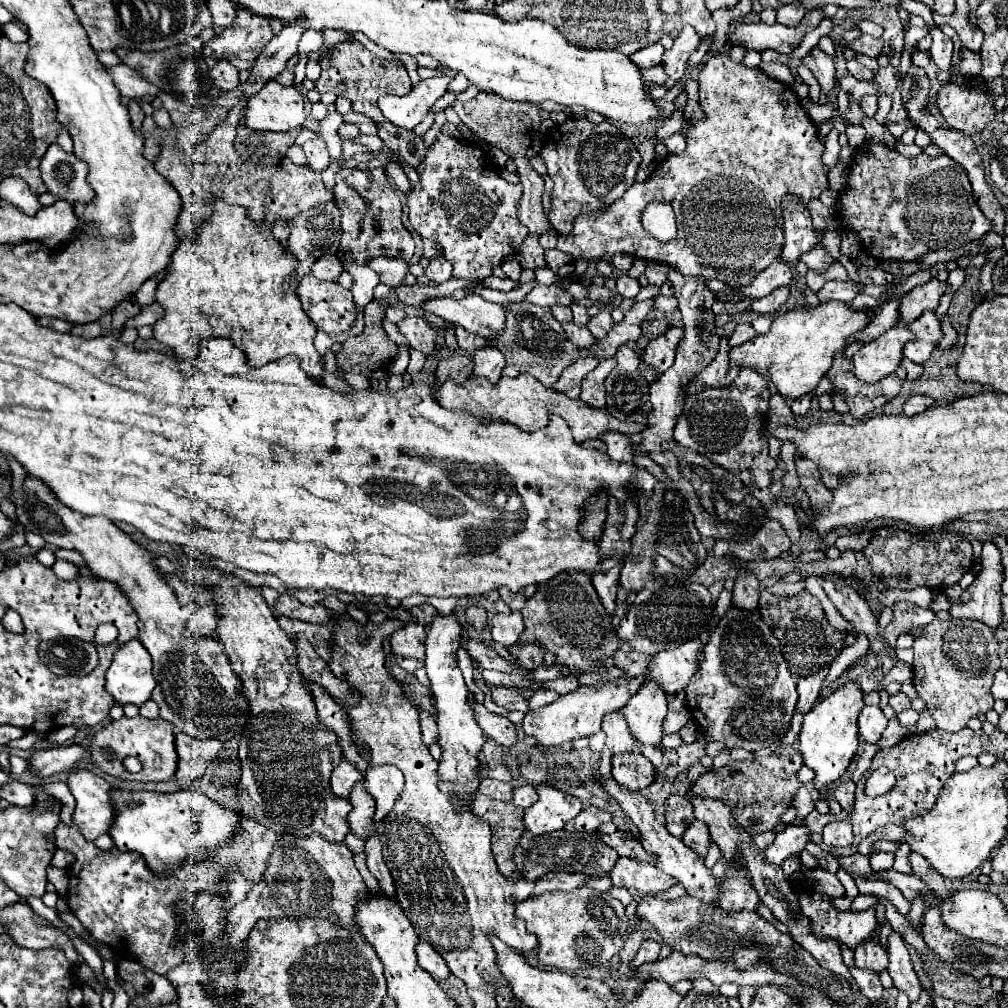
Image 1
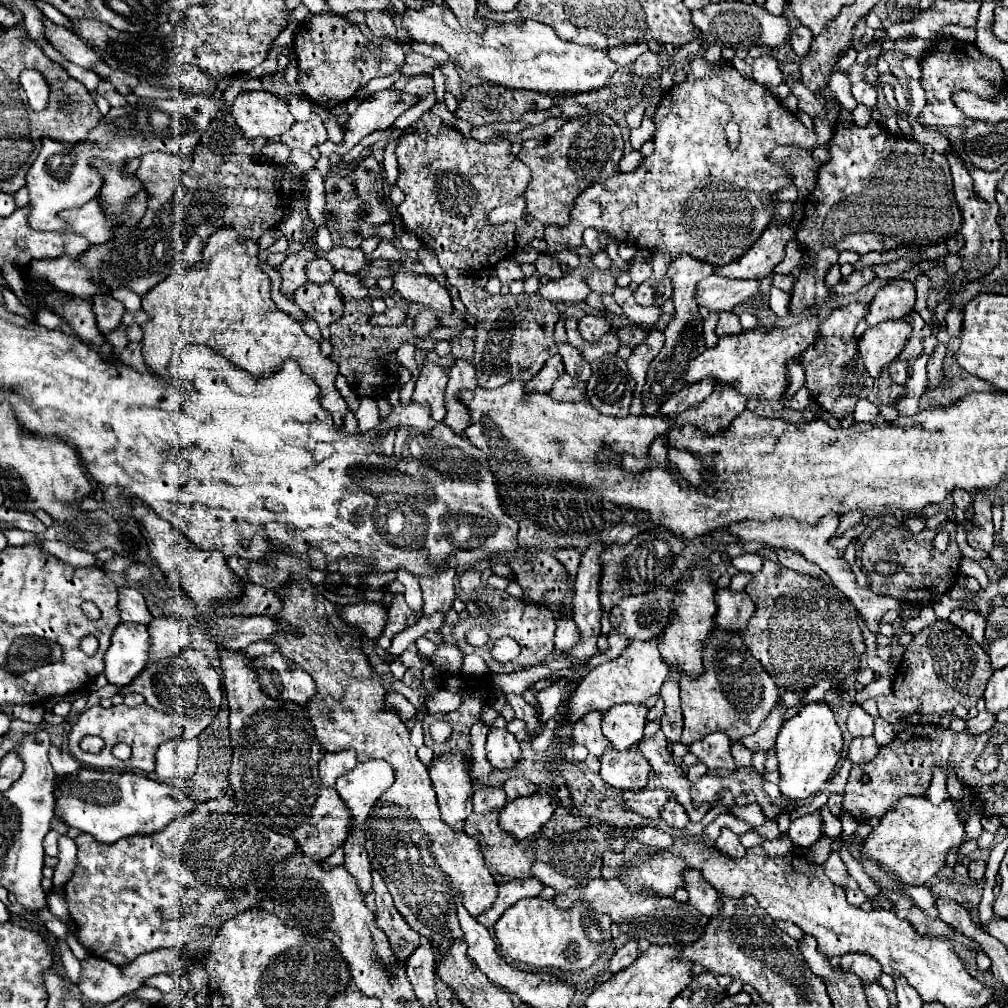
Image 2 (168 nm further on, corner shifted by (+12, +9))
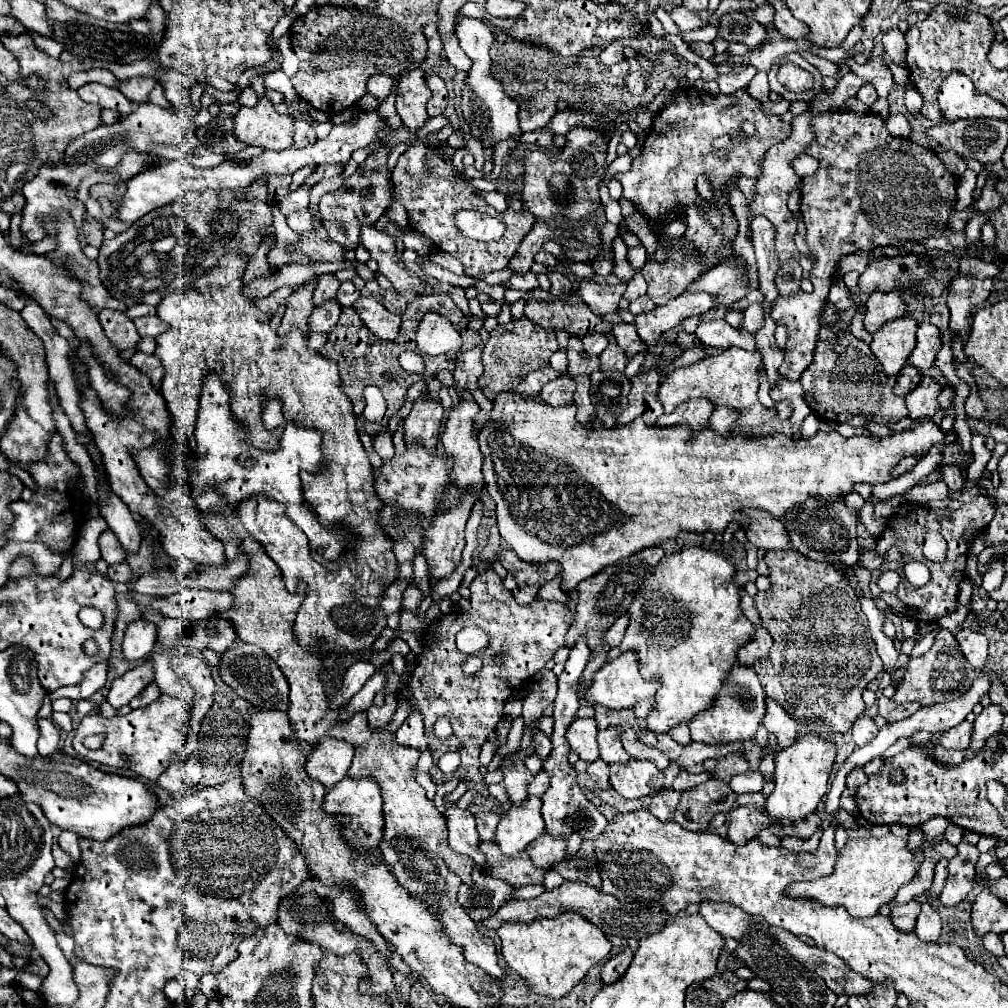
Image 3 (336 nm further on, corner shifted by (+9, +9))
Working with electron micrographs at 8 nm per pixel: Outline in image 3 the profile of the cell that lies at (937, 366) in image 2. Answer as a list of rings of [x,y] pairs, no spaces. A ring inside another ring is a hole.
[[[923,377],[917,389],[907,393],[905,403],[909,409],[911,419],[931,419],[939,409],[937,397],[941,393],[941,385],[933,377]]]

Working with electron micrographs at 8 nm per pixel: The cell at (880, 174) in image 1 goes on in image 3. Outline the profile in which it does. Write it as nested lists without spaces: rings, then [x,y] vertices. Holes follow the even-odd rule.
[[[835,111],[815,117],[813,131],[817,135],[815,143],[807,149],[809,155],[819,159],[819,169],[815,175],[803,179],[803,195],[801,195],[801,213],[807,227],[807,247],[809,257],[813,259],[813,271],[809,275],[813,283],[813,293],[797,291],[791,295],[779,295],[773,305],[773,319],[783,321],[787,325],[787,347],[785,359],[781,363],[779,373],[783,373],[791,381],[799,381],[801,373],[809,367],[815,343],[819,339],[821,329],[821,313],[827,303],[827,295],[831,289],[833,273],[837,271],[839,259],[847,257],[855,251],[873,251],[885,245],[905,245],[905,243],[919,243],[929,237],[949,235],[949,217],[953,213],[953,203],[957,201],[955,193],[955,177],[951,171],[943,167],[939,157],[909,139],[893,137],[885,129],[885,121],[879,115],[855,115],[851,111]]]

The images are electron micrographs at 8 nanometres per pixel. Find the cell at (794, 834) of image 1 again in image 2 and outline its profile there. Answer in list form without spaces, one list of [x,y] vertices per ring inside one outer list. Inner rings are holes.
[[[816,809],[814,813],[806,813],[792,821],[788,829],[788,837],[798,847],[812,847],[820,835],[822,835],[822,809]]]

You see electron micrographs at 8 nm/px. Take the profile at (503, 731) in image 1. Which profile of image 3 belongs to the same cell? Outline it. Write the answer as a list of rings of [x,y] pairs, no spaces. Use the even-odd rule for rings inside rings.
[[[501,759],[501,771],[503,771],[503,783],[505,783],[505,789],[507,789],[507,795],[511,799],[511,803],[519,805],[527,799],[527,785],[531,781],[531,773],[529,769],[525,767],[525,761],[519,759],[519,761],[511,761],[511,759]]]

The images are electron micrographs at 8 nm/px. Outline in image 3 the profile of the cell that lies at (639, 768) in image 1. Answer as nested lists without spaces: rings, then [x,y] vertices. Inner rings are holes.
[[[631,759],[629,763],[611,763],[611,787],[625,799],[655,795],[663,787],[663,773],[651,761]]]

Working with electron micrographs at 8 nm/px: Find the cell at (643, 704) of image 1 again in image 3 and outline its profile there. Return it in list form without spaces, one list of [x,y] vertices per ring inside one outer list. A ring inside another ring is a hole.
[[[607,727],[607,729],[599,731],[597,741],[599,741],[601,759],[605,763],[627,763],[631,759],[631,755],[621,745],[621,733],[619,733],[619,729]]]

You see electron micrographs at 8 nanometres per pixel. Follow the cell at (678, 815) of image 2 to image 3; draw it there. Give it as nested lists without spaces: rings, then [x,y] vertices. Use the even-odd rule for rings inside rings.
[[[663,789],[659,791],[651,803],[649,803],[649,811],[659,819],[659,821],[669,821],[671,813],[675,813],[677,805],[679,805],[679,797],[681,793],[675,789]]]

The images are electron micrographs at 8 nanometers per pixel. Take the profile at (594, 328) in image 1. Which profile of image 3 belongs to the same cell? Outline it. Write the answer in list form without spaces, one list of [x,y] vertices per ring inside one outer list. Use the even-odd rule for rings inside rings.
[[[589,333],[583,337],[583,347],[589,355],[601,355],[603,349],[607,347],[609,339],[605,333]]]

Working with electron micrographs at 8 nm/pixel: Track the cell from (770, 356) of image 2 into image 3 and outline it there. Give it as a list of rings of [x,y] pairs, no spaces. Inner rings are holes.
[[[729,347],[721,355],[705,357],[693,365],[677,367],[673,373],[667,375],[667,379],[659,387],[659,401],[665,407],[665,413],[671,413],[679,403],[685,403],[687,399],[709,399],[713,405],[727,405],[741,409],[741,419],[745,427],[757,427],[777,415],[777,409],[767,409],[757,399],[759,379],[763,371],[761,353],[757,351],[745,351],[741,347]]]

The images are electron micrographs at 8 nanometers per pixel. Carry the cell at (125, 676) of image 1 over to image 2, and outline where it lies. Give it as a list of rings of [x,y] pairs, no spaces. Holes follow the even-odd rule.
[[[120,623],[112,633],[112,645],[106,653],[108,683],[118,687],[128,685],[144,667],[148,657],[150,635],[144,625]]]

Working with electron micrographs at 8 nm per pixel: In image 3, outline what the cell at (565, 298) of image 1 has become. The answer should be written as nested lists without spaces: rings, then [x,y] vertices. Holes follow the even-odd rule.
[[[581,281],[577,293],[595,315],[607,315],[607,313],[613,313],[617,309],[619,299],[625,293],[625,287],[627,287],[625,281],[619,281],[617,285]]]

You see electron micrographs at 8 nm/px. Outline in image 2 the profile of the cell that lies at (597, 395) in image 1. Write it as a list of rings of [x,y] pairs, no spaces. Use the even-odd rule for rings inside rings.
[[[562,373],[560,379],[552,385],[552,389],[548,393],[552,397],[556,397],[556,401],[580,401],[580,399],[584,399],[584,391],[586,391],[586,383],[576,381],[570,375]]]

